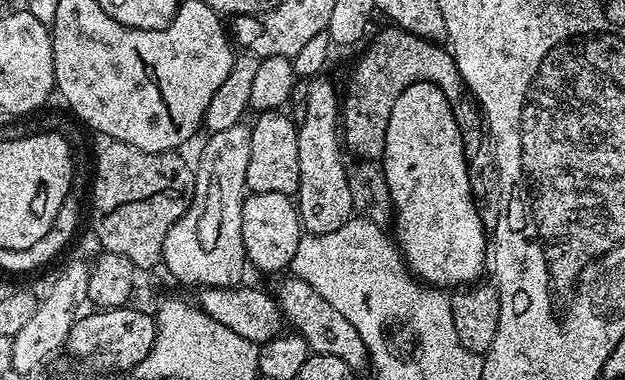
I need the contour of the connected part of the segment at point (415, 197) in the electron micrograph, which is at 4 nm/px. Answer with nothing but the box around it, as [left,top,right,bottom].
[383,82,487,288]

